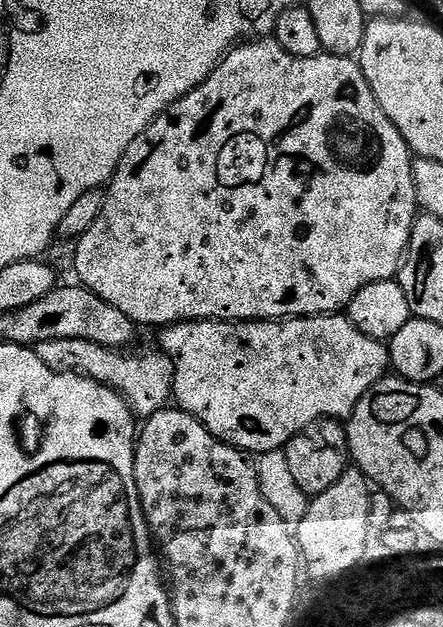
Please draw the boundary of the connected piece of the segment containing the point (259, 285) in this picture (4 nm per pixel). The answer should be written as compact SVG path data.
M256 37L251 41L241 42L220 60L220 64L212 70L210 77L206 77L206 81L198 84L190 94L179 99L173 107L167 107L141 135L134 137L130 149L126 149L118 169L112 174L111 180L107 184L102 213L98 213L98 221L94 221L94 225L90 225L90 229L86 229L86 233L78 241L74 275L80 278L77 280L89 291L93 291L95 295L102 297L102 301L106 301L110 305L114 305L114 309L126 313L126 317L130 317L133 323L137 325L145 323L148 327L156 327L155 329L163 329L174 323L190 323L197 319L283 321L297 317L331 315L343 312L347 308L348 302L362 289L366 289L366 285L374 285L378 281L395 280L397 278L400 264L404 262L404 252L408 250L408 242L412 236L412 226L415 225L418 218L418 204L416 190L414 189L414 177L412 176L413 158L414 156L409 151L402 133L398 133L398 129L394 129L390 117L386 117L386 113L382 113L382 105L378 105L378 101L362 73L359 62L355 58L327 53L321 53L314 57L294 57L290 53L286 53L286 49L282 49L282 45L278 45L275 38L272 37Z

